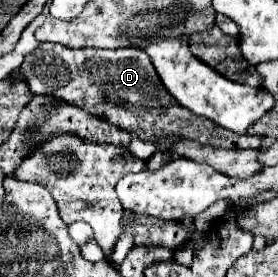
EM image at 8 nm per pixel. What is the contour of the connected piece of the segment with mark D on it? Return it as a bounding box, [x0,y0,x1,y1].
[20,42,260,150]

